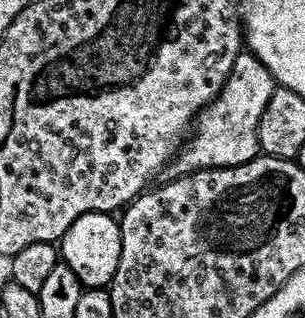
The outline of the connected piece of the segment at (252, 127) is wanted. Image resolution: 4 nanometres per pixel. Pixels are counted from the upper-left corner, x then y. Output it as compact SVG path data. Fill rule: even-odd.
M242 53L237 57L224 87L212 98L212 102L197 114L190 141L181 146L170 164L171 174L188 175L191 171L211 167L233 167L261 154L258 121L262 117L262 109L266 109L266 101L270 101L273 86L270 69L266 69L266 65L262 65L256 55Z

